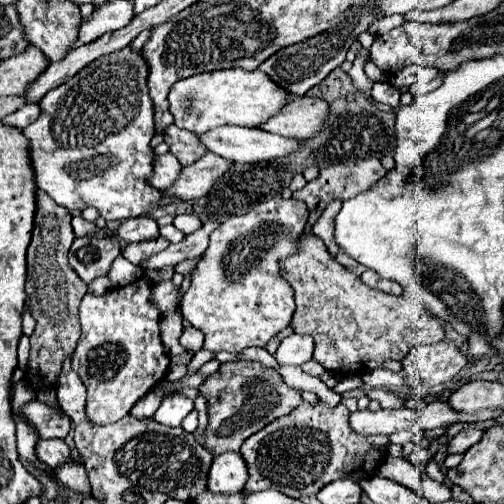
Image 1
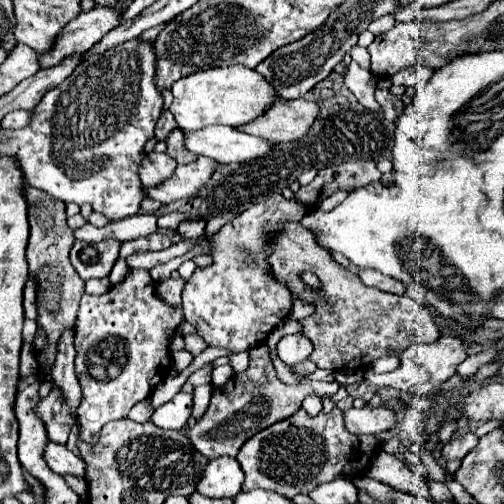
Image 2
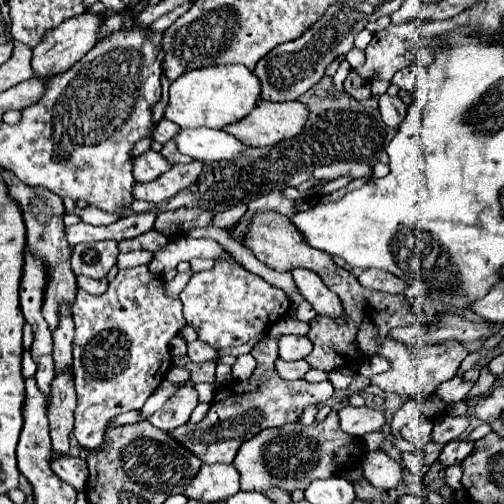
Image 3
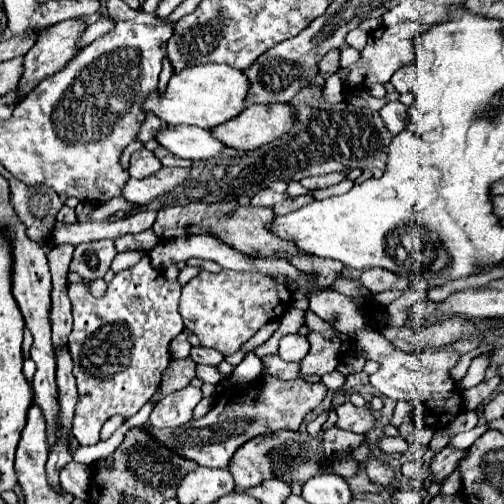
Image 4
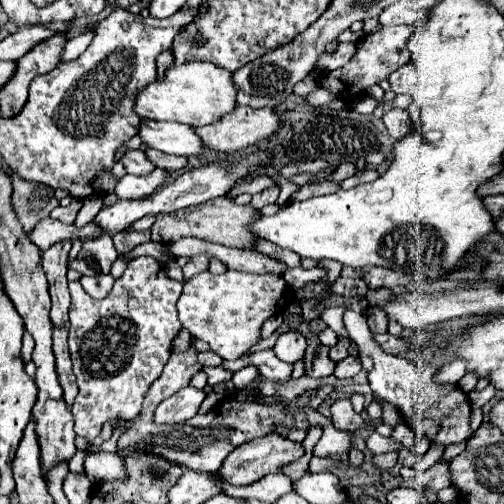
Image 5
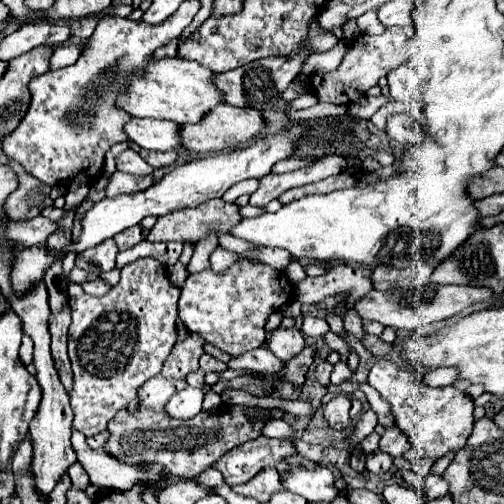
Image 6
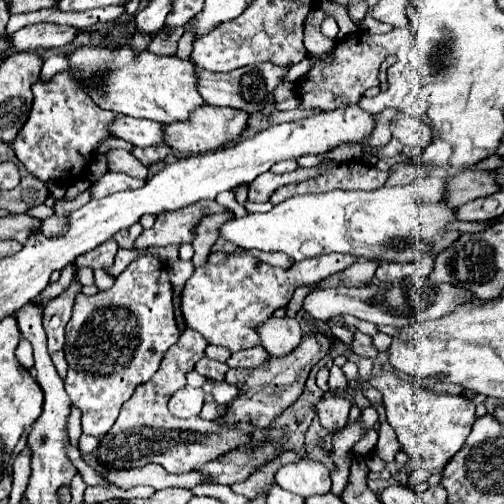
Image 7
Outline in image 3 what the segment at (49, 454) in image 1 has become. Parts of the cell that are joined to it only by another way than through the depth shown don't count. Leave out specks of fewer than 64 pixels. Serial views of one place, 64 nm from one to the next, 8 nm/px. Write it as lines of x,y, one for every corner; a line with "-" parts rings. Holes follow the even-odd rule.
56,456
52,458
50,462
52,470
68,484
72,484
78,492
84,490
84,484
86,484
86,478
88,478
88,464
86,460
78,458
78,456

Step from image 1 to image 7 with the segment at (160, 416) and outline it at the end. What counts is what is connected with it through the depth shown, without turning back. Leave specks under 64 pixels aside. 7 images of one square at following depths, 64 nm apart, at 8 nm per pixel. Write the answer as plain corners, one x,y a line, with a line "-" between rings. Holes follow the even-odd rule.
184,386
182,390
178,390
170,402
168,408
176,418
192,418
198,416
204,404
204,390
202,388
192,388
192,386

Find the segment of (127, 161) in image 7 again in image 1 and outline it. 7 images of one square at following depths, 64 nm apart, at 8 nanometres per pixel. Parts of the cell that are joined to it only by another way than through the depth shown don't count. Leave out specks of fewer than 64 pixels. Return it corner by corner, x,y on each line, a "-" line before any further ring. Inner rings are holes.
166,152
166,154
162,154
162,156
156,156
154,176
152,176
150,184
152,184
154,188
158,188
160,192
164,192
164,190
172,188
172,184
178,180
180,170
182,170
182,166
180,166
180,162
176,160
174,154

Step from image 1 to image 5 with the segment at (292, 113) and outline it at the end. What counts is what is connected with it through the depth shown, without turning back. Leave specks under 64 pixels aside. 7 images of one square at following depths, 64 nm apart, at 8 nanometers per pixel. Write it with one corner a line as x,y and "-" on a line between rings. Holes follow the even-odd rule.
238,106
232,116
224,116
216,124
196,128
204,144
218,152
236,152
268,140
280,130
280,114
276,108

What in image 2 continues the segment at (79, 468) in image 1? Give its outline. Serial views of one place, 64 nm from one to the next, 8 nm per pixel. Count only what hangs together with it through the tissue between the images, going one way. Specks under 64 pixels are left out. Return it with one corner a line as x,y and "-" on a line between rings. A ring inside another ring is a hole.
70,474
64,476
66,483
78,494
81,499
88,499
88,486
85,479
77,478

